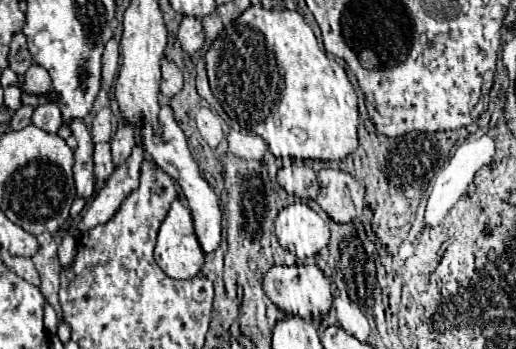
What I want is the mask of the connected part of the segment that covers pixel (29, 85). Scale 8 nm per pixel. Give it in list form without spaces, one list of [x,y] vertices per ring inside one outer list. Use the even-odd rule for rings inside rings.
[[[30,66],[28,72],[24,74],[24,84],[20,86],[24,94],[32,96],[44,96],[50,90],[50,74],[42,70],[42,66]]]

